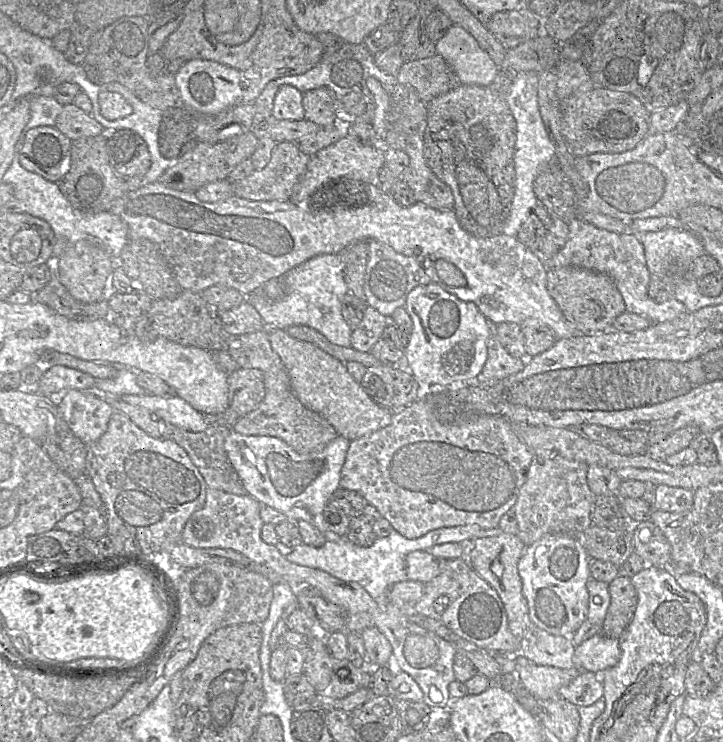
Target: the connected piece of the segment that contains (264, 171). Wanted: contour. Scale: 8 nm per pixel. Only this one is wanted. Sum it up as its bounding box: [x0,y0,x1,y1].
[232,142,309,201]

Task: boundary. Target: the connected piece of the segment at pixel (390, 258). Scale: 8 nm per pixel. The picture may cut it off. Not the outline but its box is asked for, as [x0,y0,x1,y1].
[363,240,431,317]

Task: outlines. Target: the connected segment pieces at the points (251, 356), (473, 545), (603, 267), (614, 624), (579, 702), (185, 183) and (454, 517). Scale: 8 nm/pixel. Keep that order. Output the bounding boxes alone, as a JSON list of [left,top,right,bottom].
[[223,328,338,454],[465,533,531,639],[543,218,687,324],[602,575,637,639],[559,671,603,707],[158,131,258,192],[339,394,534,539]]

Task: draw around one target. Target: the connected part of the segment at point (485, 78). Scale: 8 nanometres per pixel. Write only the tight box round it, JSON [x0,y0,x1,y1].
[436,24,499,86]

